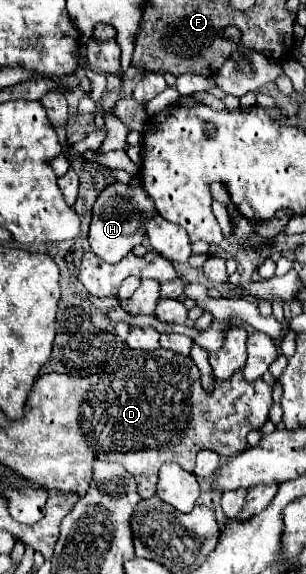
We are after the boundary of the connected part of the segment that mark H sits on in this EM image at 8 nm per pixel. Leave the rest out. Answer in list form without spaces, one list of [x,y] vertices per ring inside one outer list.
[[[113,180],[105,186],[105,190],[99,192],[93,204],[93,218],[89,226],[91,250],[109,264],[121,262],[121,258],[125,258],[137,244],[145,240],[145,218],[153,218],[153,214],[157,214],[157,210],[141,184],[133,188],[131,184]]]

